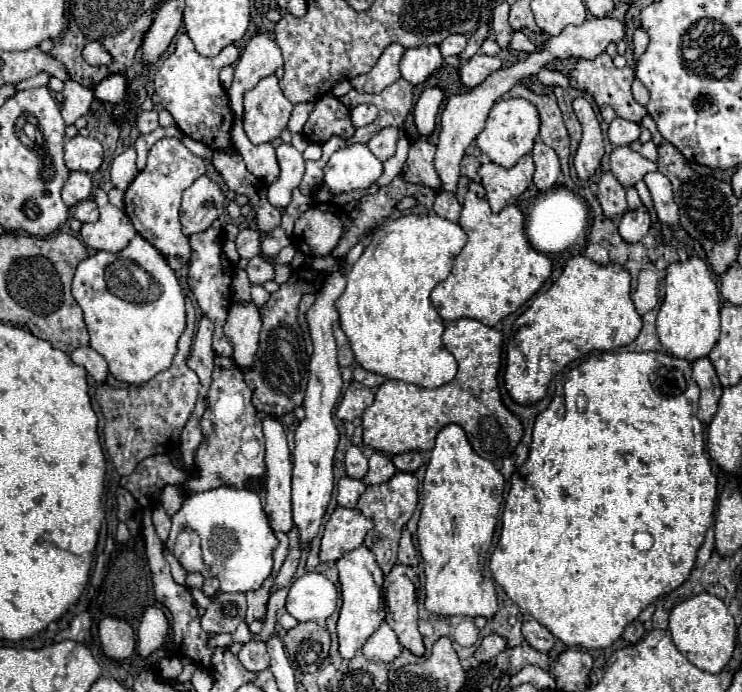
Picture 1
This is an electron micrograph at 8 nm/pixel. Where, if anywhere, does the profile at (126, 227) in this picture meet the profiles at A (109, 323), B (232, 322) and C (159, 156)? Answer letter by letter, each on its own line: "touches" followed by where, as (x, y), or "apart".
A: touches (114, 252)
B: apart
C: touches (130, 220)

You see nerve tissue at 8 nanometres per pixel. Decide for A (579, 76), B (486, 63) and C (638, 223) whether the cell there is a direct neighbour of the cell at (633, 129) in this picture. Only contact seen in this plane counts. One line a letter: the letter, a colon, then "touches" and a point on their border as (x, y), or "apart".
A: touches (627, 119)
B: apart
C: apart

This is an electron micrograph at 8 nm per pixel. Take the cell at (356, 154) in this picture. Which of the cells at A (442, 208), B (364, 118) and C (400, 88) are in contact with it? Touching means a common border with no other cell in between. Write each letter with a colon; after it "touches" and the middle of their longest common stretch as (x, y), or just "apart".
A: apart
B: apart
C: touches (357, 142)

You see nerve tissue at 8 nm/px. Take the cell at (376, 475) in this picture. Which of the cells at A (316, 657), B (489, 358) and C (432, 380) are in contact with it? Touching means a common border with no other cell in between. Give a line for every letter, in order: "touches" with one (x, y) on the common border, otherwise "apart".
A: apart
B: touches (381, 450)
C: apart

